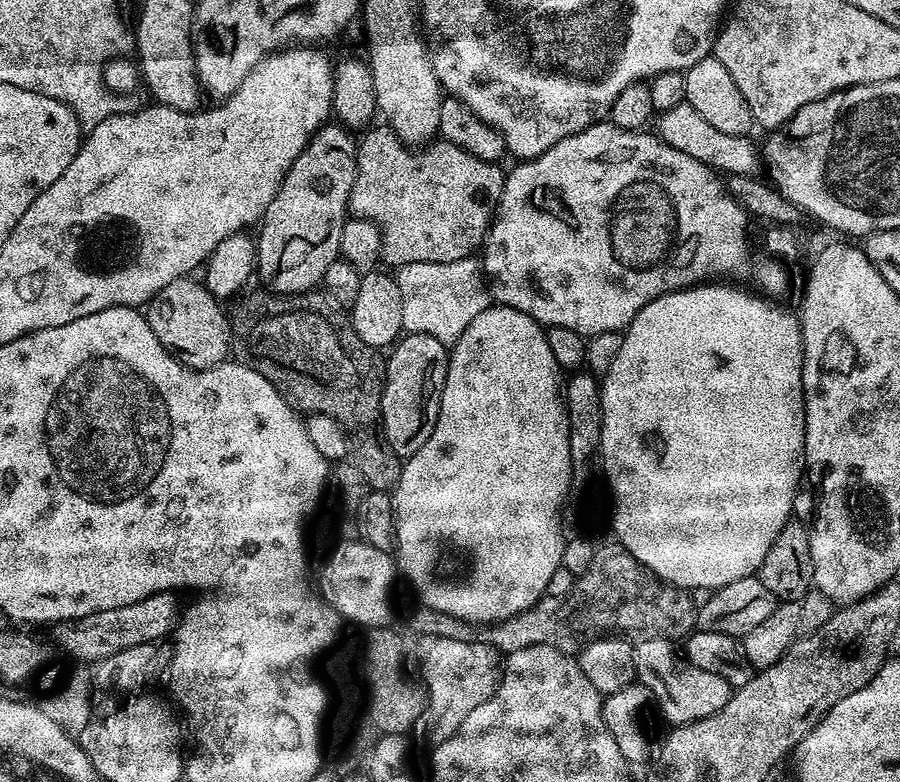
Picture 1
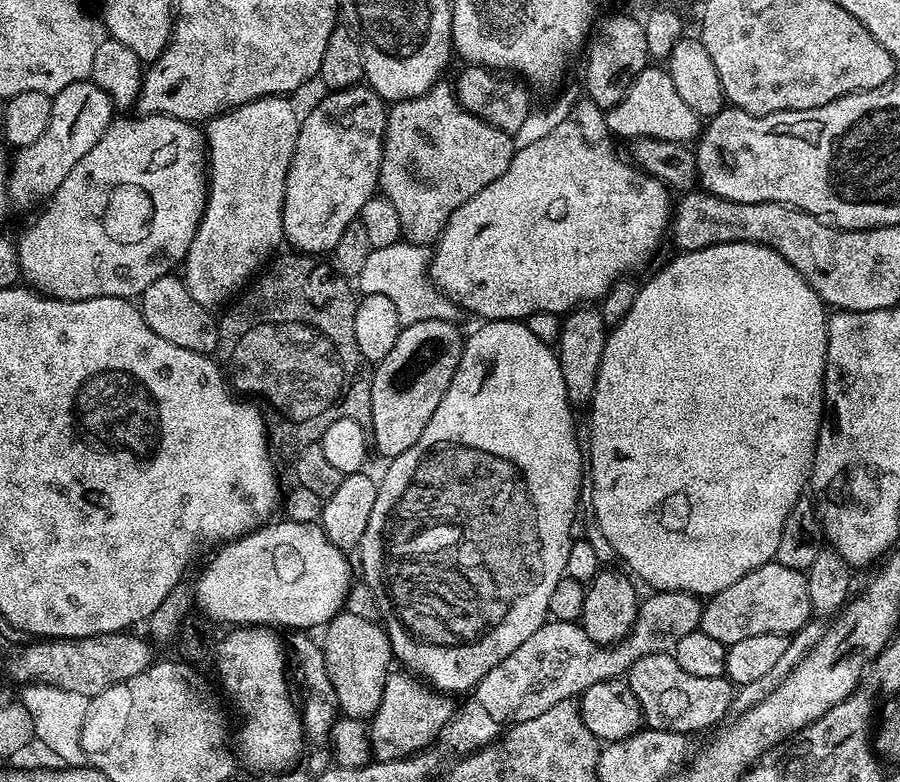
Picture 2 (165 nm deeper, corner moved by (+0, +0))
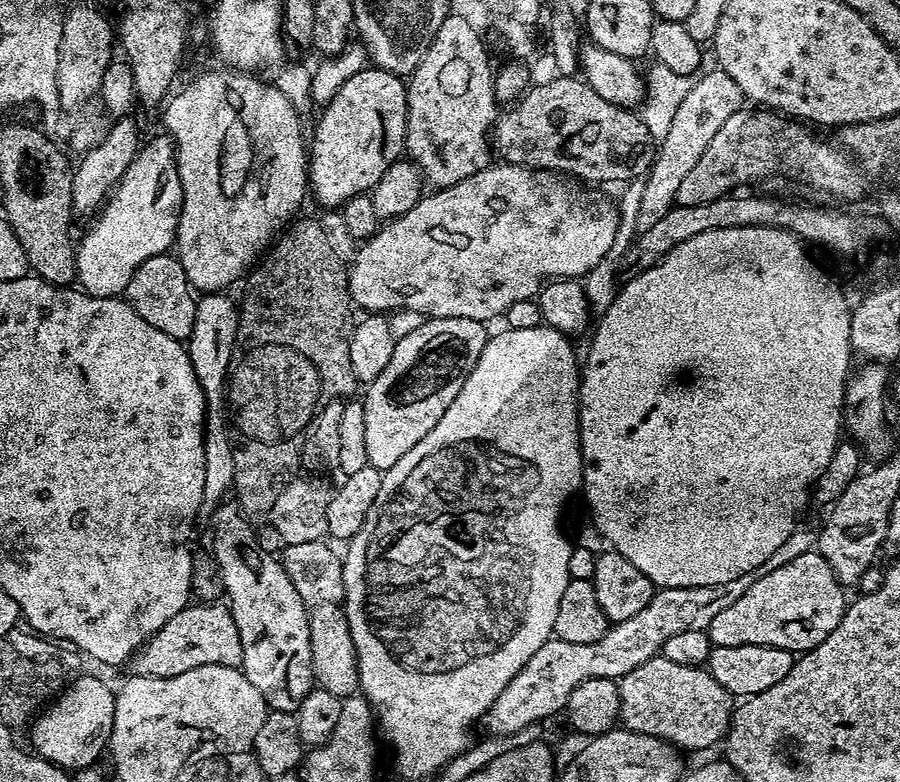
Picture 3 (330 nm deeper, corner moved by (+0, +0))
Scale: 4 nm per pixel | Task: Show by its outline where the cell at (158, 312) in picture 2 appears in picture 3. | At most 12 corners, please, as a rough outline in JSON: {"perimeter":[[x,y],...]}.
{"perimeter":[[175,255],[146,258],[128,305],[184,342],[198,296]]}

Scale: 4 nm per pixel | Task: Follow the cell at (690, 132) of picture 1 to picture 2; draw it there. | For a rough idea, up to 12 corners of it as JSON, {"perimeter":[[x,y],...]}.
{"perimeter":[[667,69],[637,74],[605,111],[609,132],[689,143],[702,117]]}

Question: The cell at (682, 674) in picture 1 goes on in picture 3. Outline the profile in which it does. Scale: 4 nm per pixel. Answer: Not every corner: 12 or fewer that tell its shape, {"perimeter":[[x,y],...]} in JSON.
{"perimeter":[[651,656],[619,677],[619,723],[719,745],[734,697],[707,667]]}

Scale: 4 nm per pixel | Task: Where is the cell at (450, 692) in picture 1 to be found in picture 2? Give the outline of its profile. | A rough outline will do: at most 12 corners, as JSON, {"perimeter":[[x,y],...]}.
{"perimeter":[[392,672],[367,725],[376,760],[435,745],[454,704]]}

